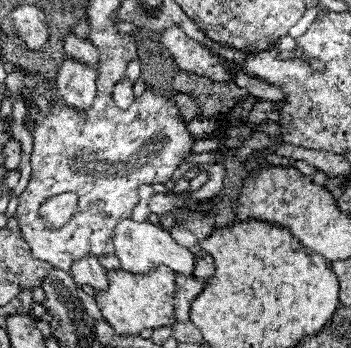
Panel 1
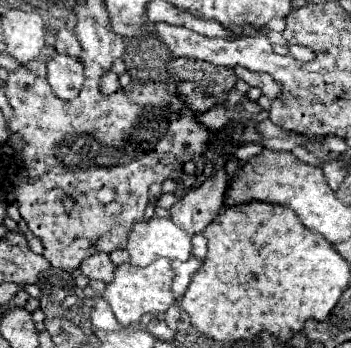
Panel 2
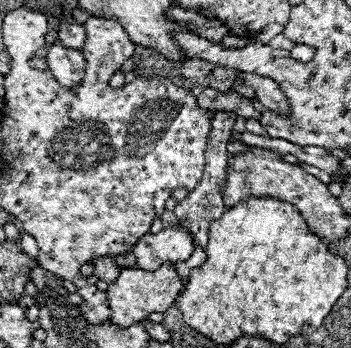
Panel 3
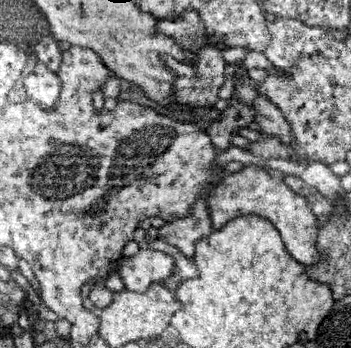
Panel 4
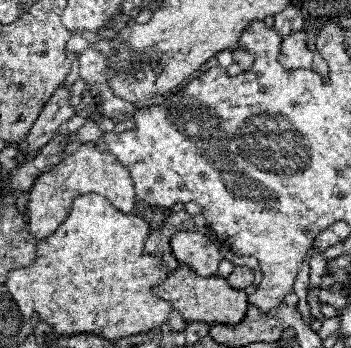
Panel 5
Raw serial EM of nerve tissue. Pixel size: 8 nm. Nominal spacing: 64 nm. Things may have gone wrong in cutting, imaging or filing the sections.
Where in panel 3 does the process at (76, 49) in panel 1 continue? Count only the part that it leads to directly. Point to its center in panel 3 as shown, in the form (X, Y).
(71, 35)

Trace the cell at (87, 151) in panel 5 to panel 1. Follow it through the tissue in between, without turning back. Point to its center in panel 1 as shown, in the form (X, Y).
(279, 195)

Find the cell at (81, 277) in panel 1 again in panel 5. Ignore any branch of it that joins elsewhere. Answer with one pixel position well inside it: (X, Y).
(242, 277)

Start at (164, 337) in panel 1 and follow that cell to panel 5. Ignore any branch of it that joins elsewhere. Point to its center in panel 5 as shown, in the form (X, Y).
(197, 330)

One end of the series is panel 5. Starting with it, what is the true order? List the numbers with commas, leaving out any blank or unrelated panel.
5, 4, 3, 2, 1

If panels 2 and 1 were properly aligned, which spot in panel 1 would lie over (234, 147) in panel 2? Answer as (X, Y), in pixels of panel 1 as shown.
(233, 158)

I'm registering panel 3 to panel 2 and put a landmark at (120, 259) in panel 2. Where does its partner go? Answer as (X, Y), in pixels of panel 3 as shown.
(124, 260)

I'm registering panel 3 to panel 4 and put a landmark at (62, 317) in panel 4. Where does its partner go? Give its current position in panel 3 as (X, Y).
(67, 288)

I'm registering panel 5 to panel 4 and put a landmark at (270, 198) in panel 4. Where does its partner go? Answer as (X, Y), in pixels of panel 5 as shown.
(69, 177)

